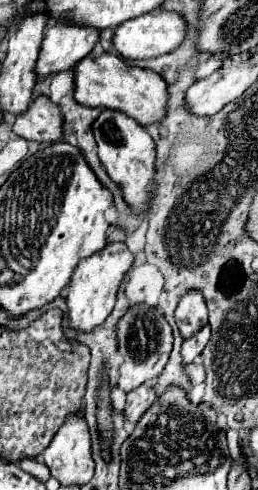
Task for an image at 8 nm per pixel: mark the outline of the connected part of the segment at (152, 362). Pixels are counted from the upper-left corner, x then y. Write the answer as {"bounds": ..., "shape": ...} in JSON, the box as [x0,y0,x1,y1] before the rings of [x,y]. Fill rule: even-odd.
{"bounds":[117,304,173,392],"shape":[[[137,304],[127,310],[127,314],[117,324],[117,342],[119,352],[123,356],[123,364],[119,368],[119,380],[117,388],[123,392],[131,392],[139,388],[143,382],[157,378],[163,370],[163,366],[169,360],[169,352],[173,346],[173,336],[167,320],[163,314],[159,314],[155,308],[149,308],[147,304]]]}

